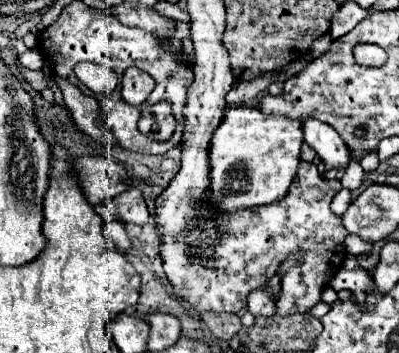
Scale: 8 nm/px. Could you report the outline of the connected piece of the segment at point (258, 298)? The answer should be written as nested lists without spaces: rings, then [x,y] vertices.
[[[273,278],[273,286],[269,290],[253,290],[247,298],[247,310],[259,318],[259,316],[273,316],[273,298],[271,298],[271,292],[277,290],[277,282],[279,278]]]

